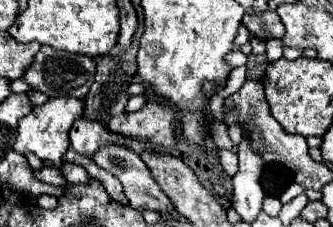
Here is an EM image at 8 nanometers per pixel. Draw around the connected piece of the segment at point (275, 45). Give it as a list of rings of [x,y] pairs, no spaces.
[[[271,39],[267,41],[267,61],[277,61],[283,55],[283,43],[281,39]]]

